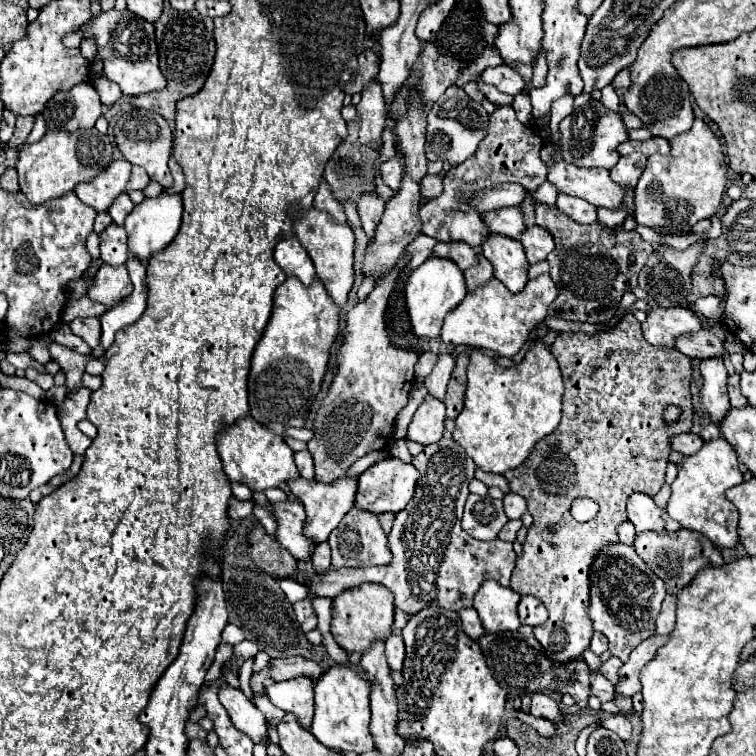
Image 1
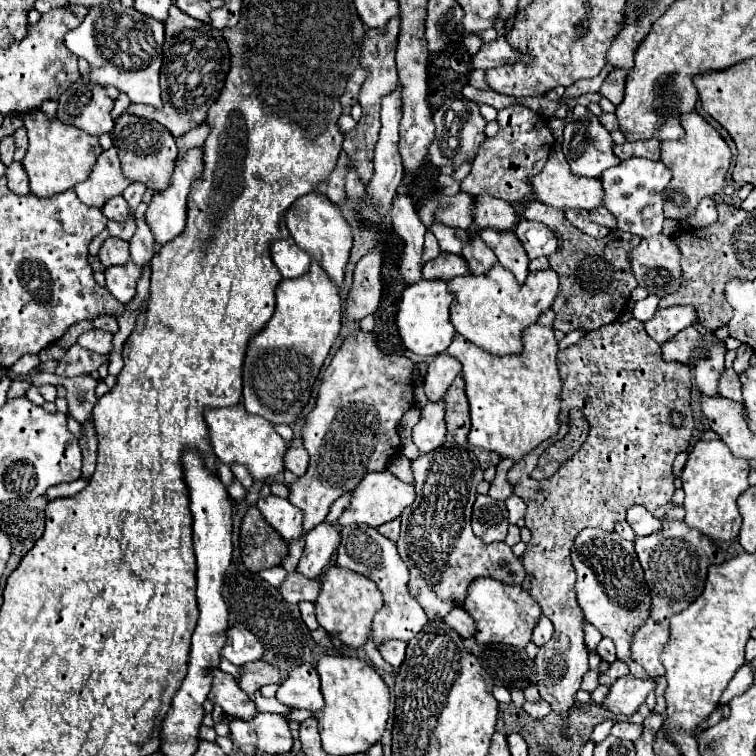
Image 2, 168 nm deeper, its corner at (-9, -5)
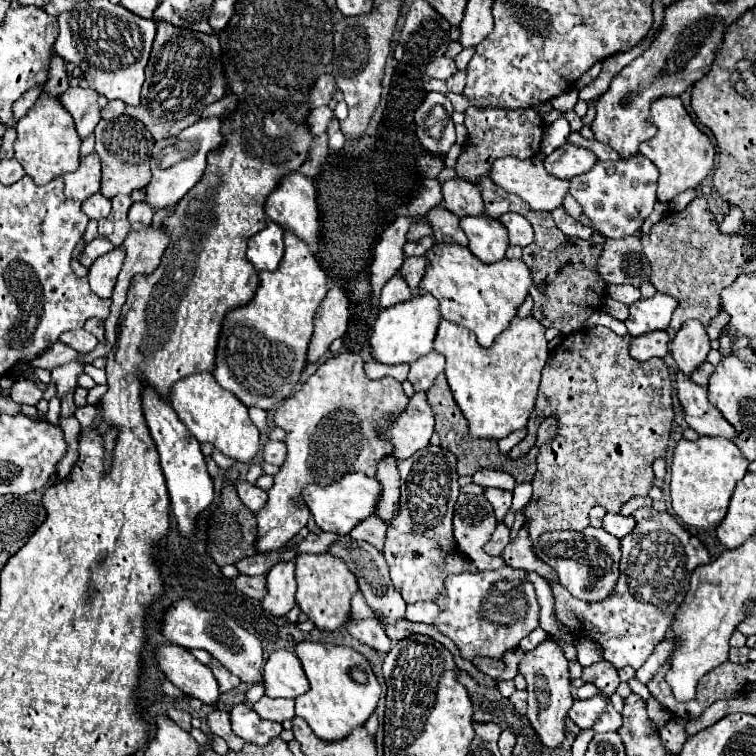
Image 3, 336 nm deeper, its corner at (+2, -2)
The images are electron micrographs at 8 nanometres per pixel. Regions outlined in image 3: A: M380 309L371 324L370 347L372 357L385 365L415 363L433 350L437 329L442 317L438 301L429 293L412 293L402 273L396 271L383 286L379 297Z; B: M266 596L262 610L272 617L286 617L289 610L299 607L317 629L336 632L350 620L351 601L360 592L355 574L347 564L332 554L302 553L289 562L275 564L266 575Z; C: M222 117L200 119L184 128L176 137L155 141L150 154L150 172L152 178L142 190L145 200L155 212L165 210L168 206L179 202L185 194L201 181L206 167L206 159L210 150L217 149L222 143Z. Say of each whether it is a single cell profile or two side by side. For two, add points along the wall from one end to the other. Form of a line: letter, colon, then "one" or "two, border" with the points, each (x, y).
A: two, border (413, 294), (407, 300), (388, 307), (380, 307)
B: two, border (296, 559), (294, 570), (297, 585), (295, 590), (296, 604)
C: one

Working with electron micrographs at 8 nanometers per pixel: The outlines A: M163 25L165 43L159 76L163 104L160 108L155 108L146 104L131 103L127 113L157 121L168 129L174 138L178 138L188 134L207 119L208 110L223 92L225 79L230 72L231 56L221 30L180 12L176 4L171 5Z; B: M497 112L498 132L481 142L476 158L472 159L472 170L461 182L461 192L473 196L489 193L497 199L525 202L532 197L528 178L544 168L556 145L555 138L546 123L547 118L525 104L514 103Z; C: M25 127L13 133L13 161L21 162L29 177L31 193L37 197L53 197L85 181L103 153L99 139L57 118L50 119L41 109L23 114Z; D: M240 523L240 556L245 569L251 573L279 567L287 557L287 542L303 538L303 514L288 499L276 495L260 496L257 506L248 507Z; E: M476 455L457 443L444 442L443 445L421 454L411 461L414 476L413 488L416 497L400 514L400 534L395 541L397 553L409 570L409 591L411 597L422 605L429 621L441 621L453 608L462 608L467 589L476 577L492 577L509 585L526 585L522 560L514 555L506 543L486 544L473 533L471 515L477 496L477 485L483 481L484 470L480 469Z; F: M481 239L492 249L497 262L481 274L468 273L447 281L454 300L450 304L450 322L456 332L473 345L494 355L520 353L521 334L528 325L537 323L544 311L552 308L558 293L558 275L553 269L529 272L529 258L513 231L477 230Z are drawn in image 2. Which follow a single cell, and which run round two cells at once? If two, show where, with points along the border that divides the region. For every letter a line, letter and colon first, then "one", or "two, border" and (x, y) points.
A: one
B: one
C: two, border (25, 127), (28, 144), (21, 162)
D: two, border (257, 506), (263, 518), (287, 541)
E: one
F: two, border (496, 262), (504, 266), (519, 283), (525, 280), (528, 271)

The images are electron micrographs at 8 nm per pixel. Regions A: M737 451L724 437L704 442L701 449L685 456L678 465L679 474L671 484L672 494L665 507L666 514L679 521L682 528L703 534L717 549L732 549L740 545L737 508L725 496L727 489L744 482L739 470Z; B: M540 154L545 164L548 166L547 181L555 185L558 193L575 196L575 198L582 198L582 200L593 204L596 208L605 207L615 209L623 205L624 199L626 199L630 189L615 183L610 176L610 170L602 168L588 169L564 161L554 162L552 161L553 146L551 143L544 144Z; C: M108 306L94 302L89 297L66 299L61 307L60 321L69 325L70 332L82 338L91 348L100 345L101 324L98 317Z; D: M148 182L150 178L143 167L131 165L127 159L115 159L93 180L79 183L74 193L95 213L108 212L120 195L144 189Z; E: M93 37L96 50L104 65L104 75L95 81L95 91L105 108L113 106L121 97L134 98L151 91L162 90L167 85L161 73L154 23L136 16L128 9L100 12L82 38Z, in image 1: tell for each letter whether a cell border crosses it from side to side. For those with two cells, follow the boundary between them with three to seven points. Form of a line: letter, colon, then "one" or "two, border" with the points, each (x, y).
A: one
B: one
C: two, border (97, 317), (74, 317), (68, 323)
D: two, border (132, 165), (129, 183), (126, 186), (127, 192)
E: two, border (103, 75), (114, 81), (124, 96)

